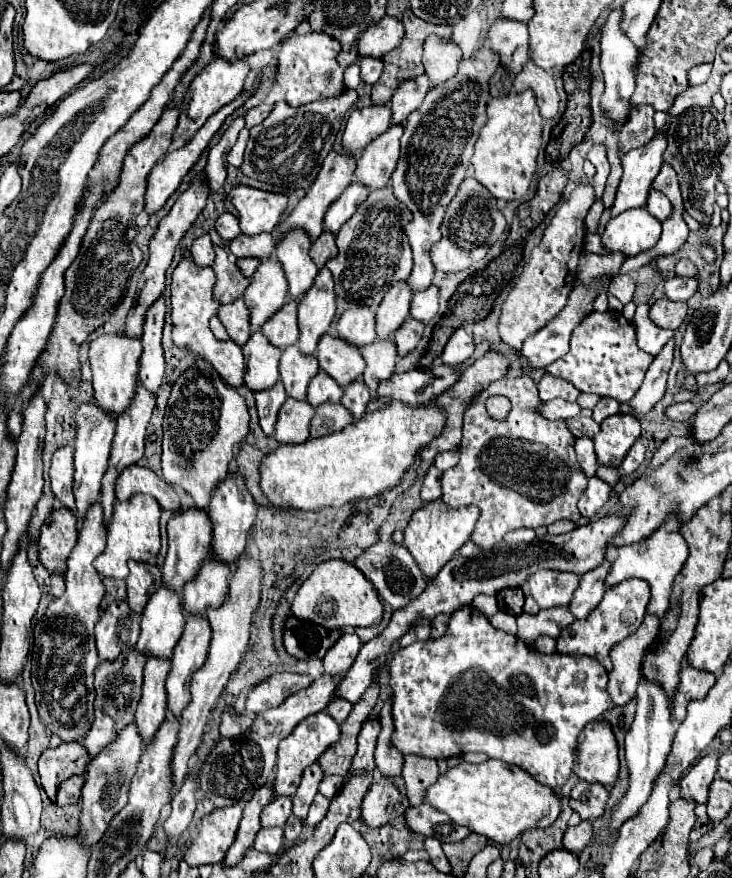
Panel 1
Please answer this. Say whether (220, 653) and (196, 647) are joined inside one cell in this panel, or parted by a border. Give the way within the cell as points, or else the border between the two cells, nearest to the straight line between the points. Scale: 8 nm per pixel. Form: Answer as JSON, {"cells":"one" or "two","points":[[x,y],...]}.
{"cells":"two","points":[[179,716],[191,701],[190,685],[193,674],[196,674],[197,670],[204,666],[210,650],[212,630],[206,614]]}

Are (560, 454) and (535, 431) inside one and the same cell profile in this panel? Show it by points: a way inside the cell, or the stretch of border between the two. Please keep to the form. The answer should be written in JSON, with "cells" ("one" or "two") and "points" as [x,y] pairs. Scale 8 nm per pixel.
{"cells":"one","points":[[550,441]]}

